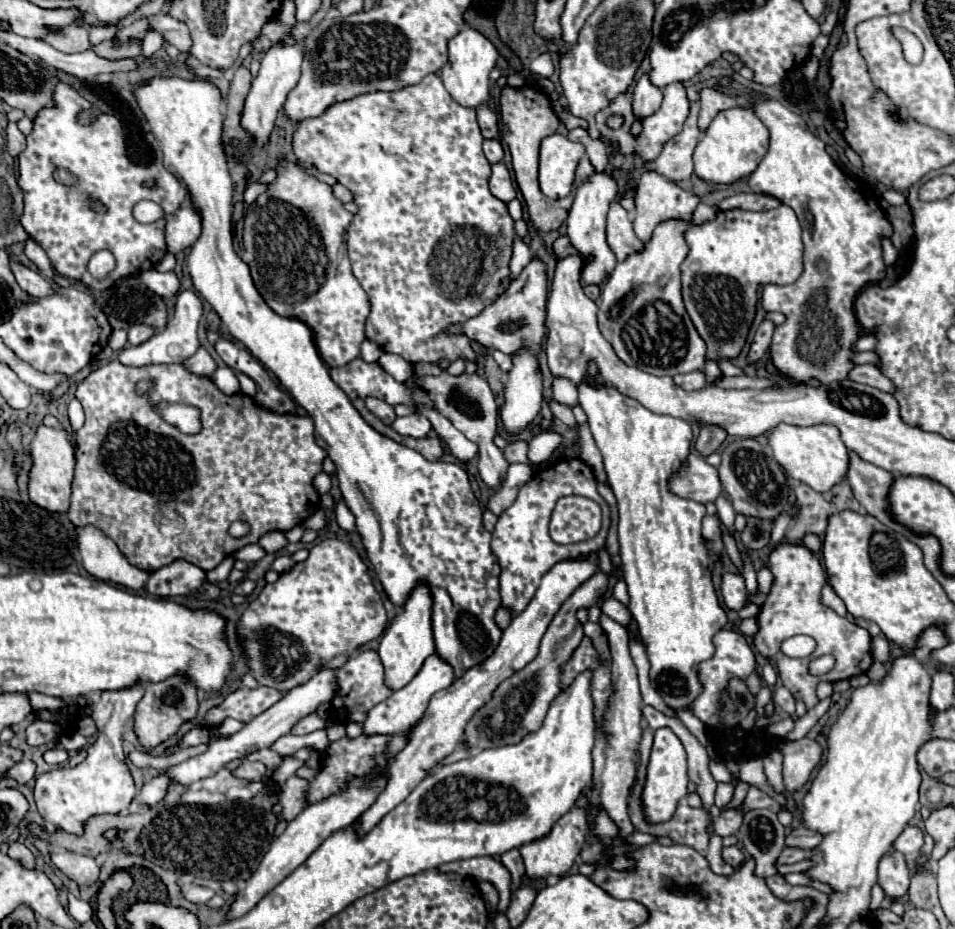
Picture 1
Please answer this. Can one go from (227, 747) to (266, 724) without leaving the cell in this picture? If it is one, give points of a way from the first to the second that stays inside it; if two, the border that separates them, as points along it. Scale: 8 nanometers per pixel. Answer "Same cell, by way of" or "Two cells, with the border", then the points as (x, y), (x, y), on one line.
Same cell, by way of (247, 739)

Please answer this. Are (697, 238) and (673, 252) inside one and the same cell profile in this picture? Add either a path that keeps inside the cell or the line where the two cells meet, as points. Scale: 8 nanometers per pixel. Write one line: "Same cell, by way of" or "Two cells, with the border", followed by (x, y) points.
Two cells, with the border (696, 329), (686, 310), (681, 293), (681, 265), (689, 252), (685, 233), (692, 226), (716, 220), (717, 213), (720, 211)

